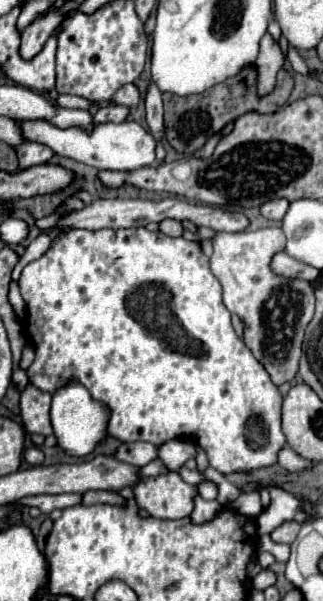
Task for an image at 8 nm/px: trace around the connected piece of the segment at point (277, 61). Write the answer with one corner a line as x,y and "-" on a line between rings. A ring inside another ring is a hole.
266,33
260,41
260,53
256,59
258,77
260,77
260,93
268,93
272,85
276,85
276,73
284,65
284,53
280,45
272,39
270,33

